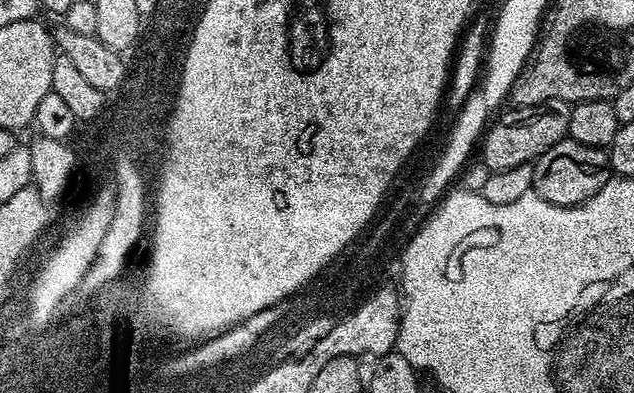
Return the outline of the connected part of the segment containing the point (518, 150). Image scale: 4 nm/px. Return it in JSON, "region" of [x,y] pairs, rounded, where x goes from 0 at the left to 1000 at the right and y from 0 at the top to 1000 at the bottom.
{"region":[[[863,254],[842,270],[803,275],[792,300],[779,298],[763,333],[756,361],[757,410],[765,412],[774,438],[845,412],[850,397],[856,397],[856,387],[863,387],[863,377],[882,366],[894,349],[901,316],[897,275],[899,262],[888,254]]]}

